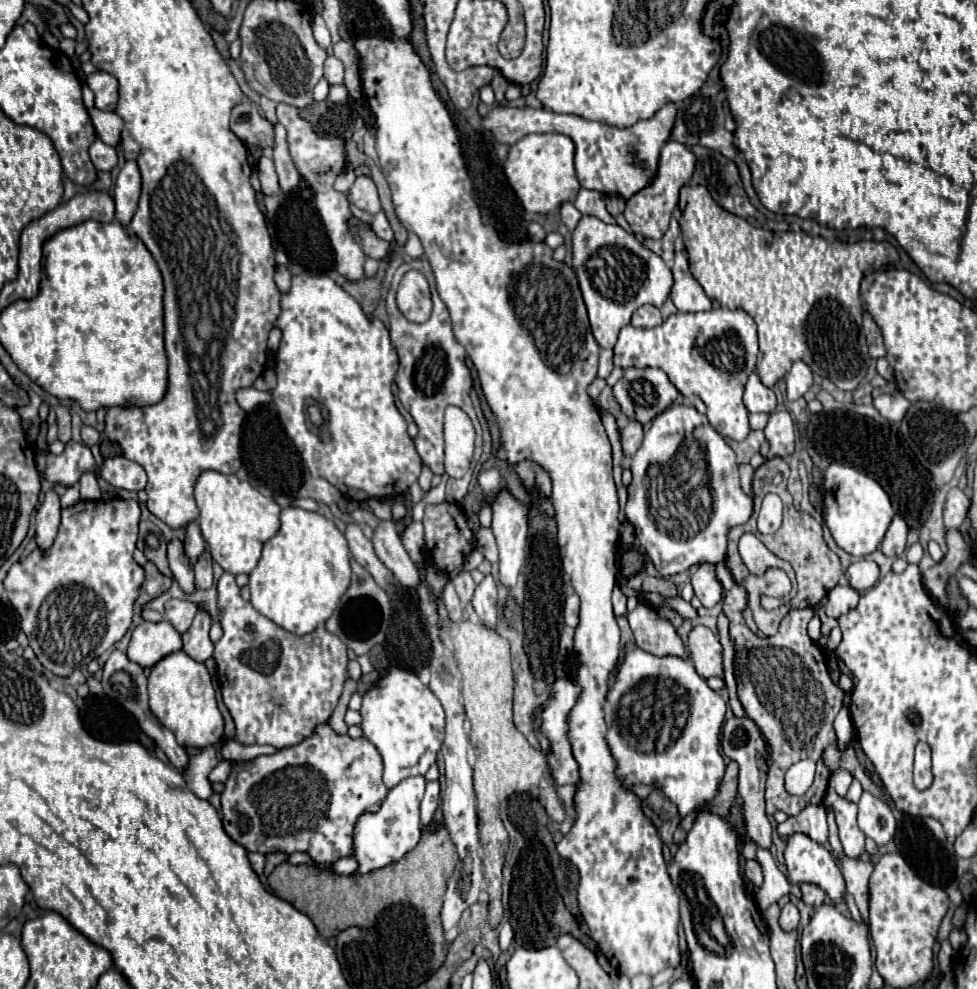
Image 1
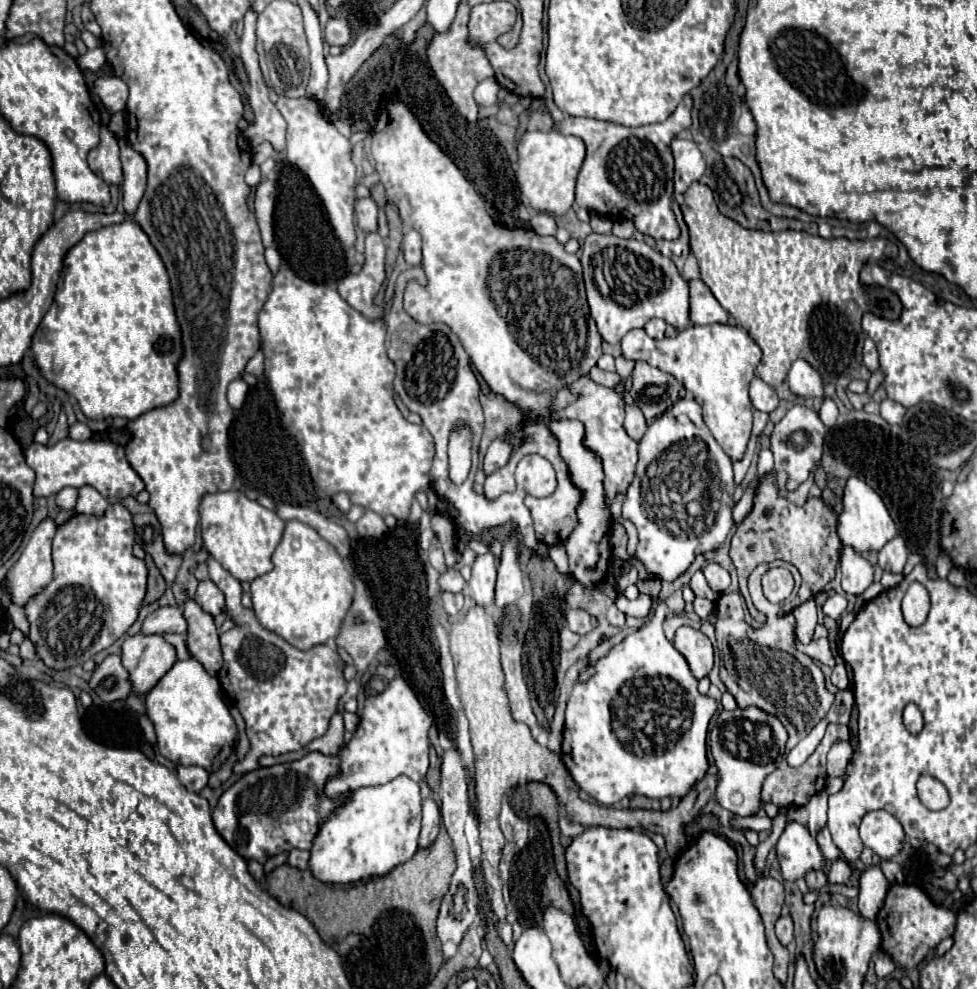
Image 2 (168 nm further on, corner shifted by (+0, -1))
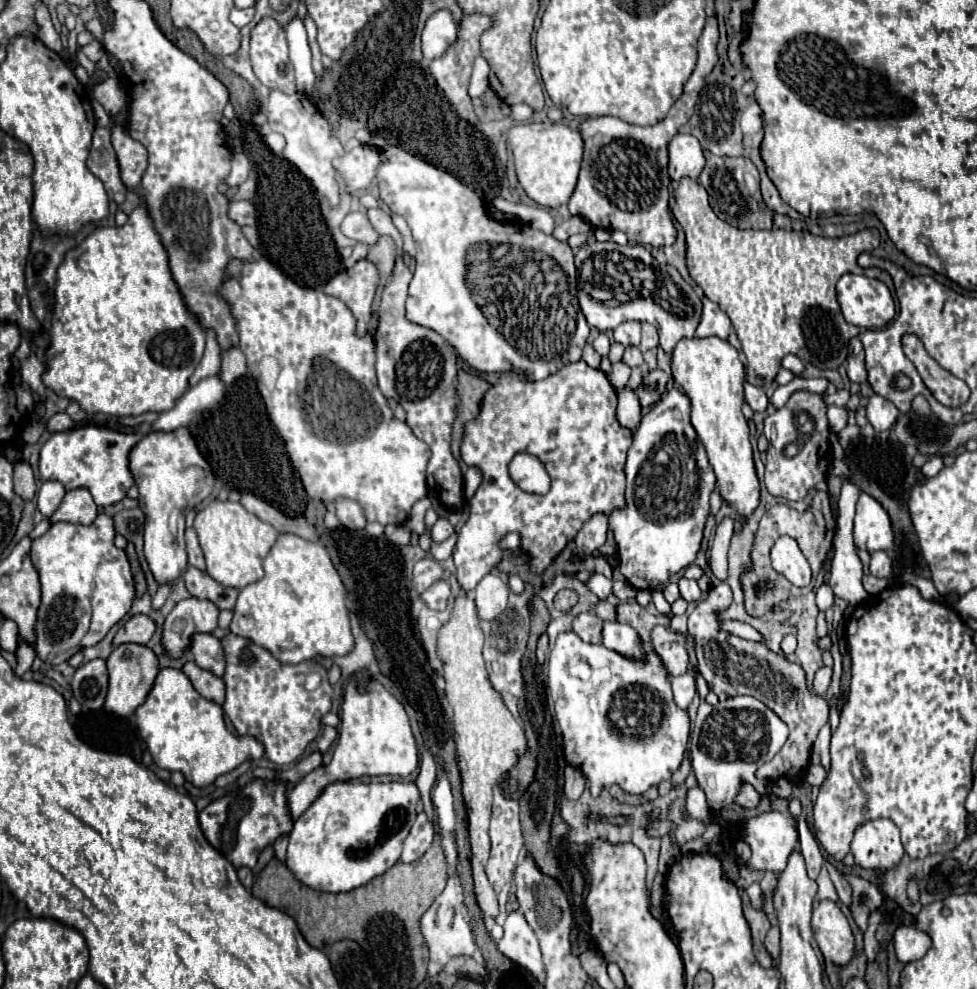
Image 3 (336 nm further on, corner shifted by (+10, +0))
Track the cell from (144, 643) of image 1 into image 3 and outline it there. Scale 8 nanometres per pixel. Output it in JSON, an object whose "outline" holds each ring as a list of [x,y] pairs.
{"outline":[[[123,643],[121,647],[115,647],[113,653],[107,659],[107,669],[109,669],[109,693],[105,701],[105,709],[127,717],[131,715],[147,697],[147,693],[153,687],[153,681],[159,673],[159,661],[157,655],[147,647],[139,643]]]}

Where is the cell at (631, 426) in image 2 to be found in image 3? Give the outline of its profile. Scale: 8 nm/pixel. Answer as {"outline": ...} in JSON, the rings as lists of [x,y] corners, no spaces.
{"outline":[[[623,389],[619,393],[619,405],[617,405],[617,421],[635,431],[639,421],[641,421],[641,405],[639,405],[639,399],[635,395],[635,391],[629,391],[629,389]]]}

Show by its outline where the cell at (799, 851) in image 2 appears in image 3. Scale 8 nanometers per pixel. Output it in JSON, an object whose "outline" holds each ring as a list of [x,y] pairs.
{"outline":[[[767,811],[747,821],[739,833],[753,851],[749,867],[781,873],[793,851],[797,851],[799,835],[789,817],[779,811]]]}

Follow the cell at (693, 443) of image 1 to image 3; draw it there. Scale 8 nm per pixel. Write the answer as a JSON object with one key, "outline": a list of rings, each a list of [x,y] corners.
{"outline":[[[671,389],[645,413],[639,429],[633,431],[625,473],[625,507],[609,515],[609,529],[617,541],[619,571],[635,589],[657,589],[695,559],[709,517],[709,495],[715,489],[705,447],[689,423],[685,393]]]}

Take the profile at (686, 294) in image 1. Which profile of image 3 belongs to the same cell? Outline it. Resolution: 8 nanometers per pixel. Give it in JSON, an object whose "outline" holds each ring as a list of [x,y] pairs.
{"outline":[[[703,297],[703,313],[701,313],[701,323],[697,325],[697,337],[717,335],[721,339],[727,339],[729,333],[731,333],[731,321],[727,313],[723,313],[717,303]]]}

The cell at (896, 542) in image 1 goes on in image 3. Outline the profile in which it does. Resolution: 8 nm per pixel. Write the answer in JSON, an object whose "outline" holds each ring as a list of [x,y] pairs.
{"outline":[[[875,551],[875,553],[871,553],[869,569],[871,569],[871,575],[889,579],[889,577],[891,577],[891,559],[889,559],[889,555],[887,555],[885,551]]]}

